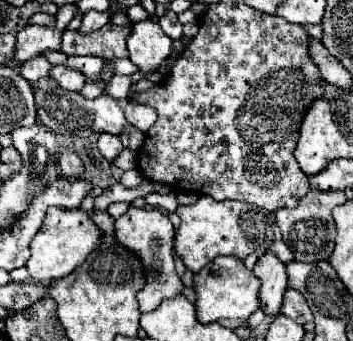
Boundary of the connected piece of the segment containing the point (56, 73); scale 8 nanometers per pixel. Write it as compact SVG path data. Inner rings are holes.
M63 65L53 67L49 75L51 75L51 79L55 79L59 83L59 87L63 87L67 91L79 91L87 81L83 77L83 73L75 71L75 69L69 69L69 67L63 67Z

